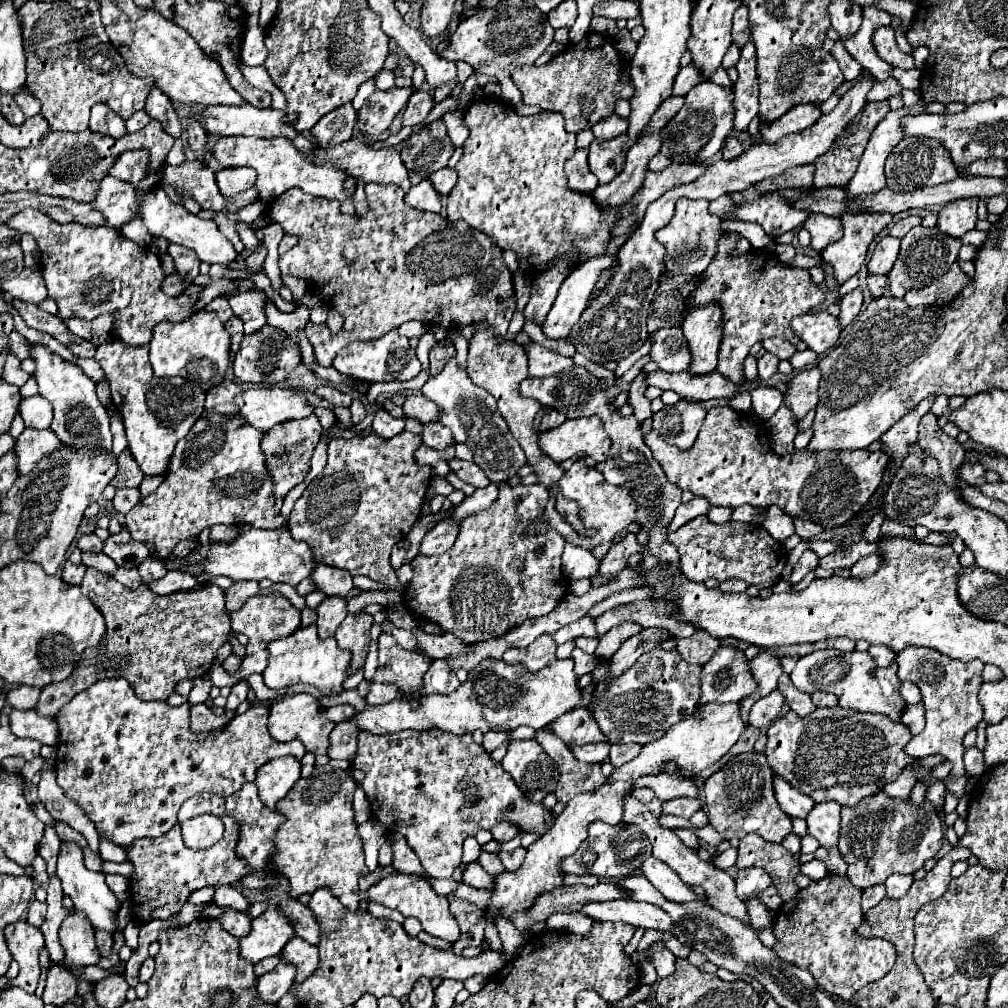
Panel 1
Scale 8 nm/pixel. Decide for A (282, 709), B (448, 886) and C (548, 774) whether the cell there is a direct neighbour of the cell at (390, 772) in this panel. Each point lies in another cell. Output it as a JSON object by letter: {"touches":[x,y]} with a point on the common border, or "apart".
{"A":"apart","B":{"touches":[437,877]},"C":{"touches":[517,785]}}

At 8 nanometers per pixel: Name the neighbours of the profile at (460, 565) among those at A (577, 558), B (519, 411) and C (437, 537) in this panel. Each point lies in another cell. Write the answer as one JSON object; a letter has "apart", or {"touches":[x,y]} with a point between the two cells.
{"A":{"touches":[561,564]},"B":{"touches":[542,485]},"C":{"touches":[448,548]}}

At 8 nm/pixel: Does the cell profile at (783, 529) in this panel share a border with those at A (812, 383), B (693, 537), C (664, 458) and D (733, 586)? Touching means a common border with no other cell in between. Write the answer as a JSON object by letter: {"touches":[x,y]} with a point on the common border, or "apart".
{"A":"apart","B":{"touches":[770,534]},"C":{"touches":[780,509]},"D":"apart"}

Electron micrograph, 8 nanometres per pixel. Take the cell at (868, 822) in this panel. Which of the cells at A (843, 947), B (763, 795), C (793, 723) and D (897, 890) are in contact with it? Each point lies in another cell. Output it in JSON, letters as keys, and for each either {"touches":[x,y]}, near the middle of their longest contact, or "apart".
{"A":{"touches":[853,883]},"B":"apart","C":{"touches":[861,799]},"D":{"touches":[896,873]}}

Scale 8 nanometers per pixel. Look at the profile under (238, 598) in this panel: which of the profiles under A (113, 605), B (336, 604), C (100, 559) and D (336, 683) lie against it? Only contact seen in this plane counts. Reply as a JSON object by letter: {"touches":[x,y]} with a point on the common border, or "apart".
{"A":{"touches":[224,604]},"B":"apart","C":"apart","D":"apart"}

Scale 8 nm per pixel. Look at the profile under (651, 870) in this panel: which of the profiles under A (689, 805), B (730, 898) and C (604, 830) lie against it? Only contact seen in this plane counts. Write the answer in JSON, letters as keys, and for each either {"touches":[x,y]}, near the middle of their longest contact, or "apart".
{"A":"apart","B":{"touches":[673,870]},"C":{"touches":[642,863]}}

